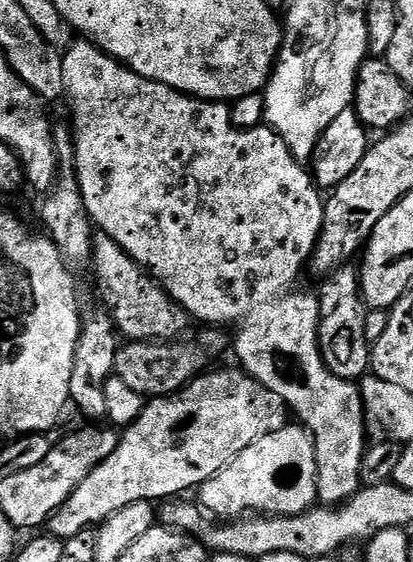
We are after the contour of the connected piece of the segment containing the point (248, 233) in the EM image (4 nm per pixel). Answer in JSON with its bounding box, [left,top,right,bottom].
[62,38,368,506]

